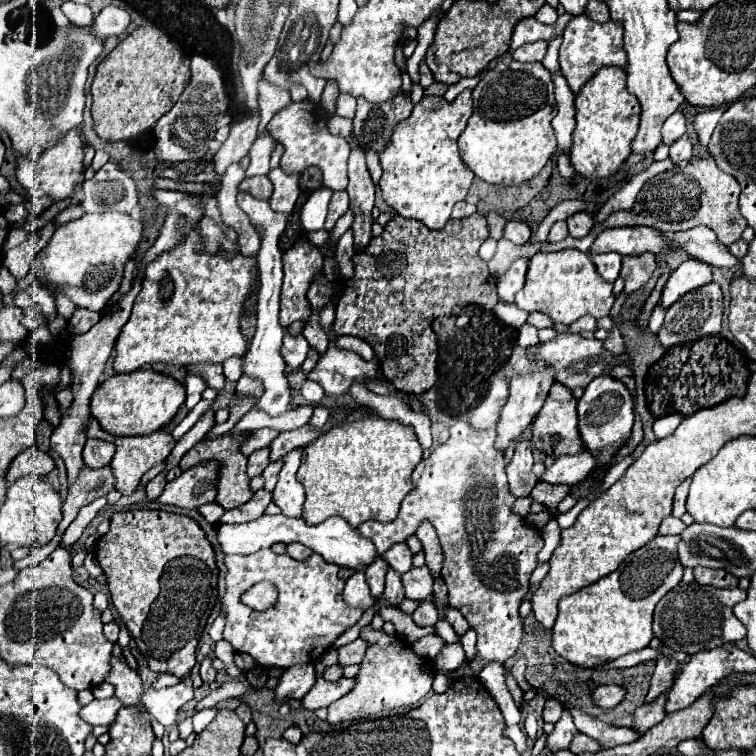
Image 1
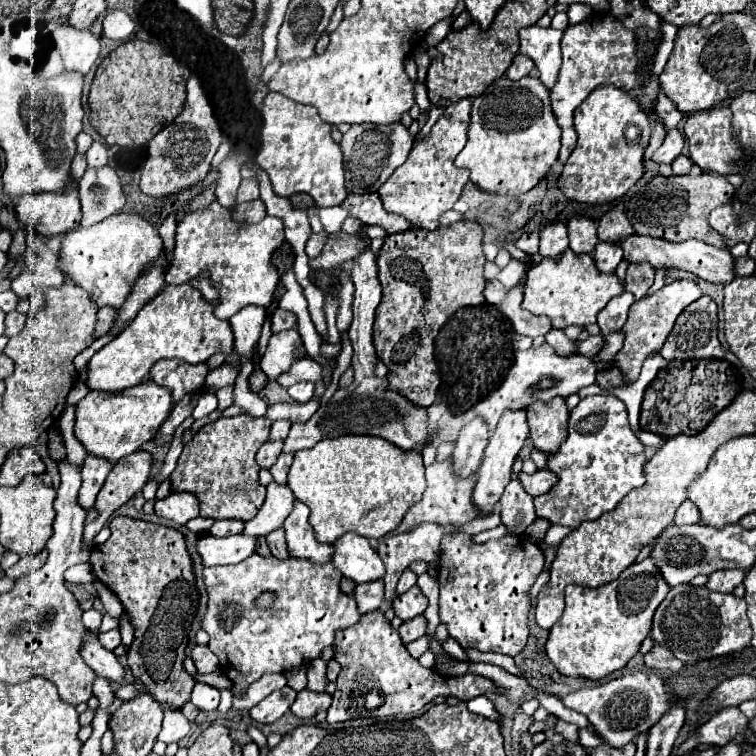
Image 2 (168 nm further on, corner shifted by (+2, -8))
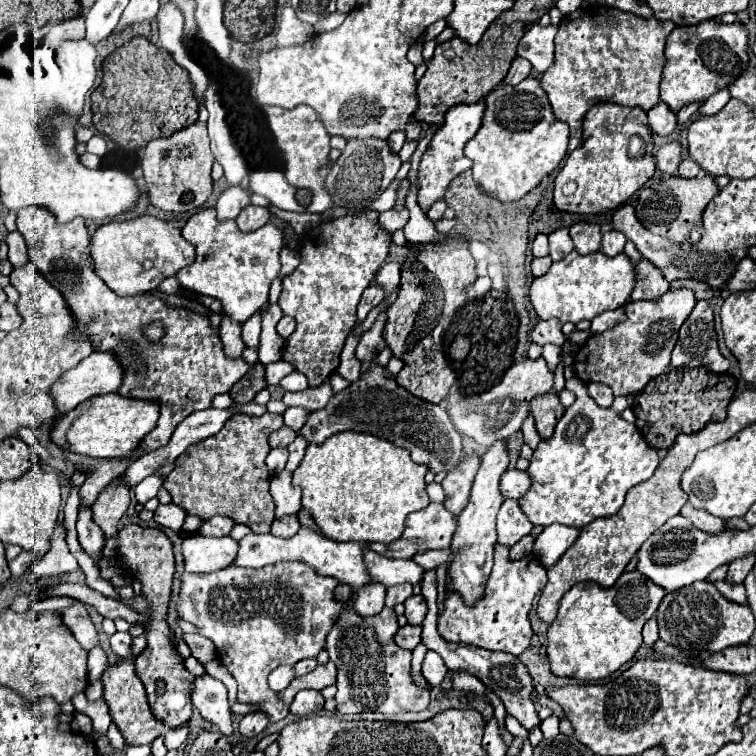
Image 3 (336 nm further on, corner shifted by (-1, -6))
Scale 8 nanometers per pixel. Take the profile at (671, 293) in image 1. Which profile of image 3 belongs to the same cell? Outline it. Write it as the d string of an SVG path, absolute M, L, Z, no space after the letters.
M670 289L656 301L630 301L626 305L626 321L600 333L592 335L574 357L576 375L588 381L606 383L614 395L640 393L648 381L662 375L670 367L670 351L676 345L678 329L694 309L696 297L692 289Z

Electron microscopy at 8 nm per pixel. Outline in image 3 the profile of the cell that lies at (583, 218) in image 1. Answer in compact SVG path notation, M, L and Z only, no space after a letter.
M588 221L574 223L570 227L570 237L574 241L574 249L580 255L588 255L588 253L594 253L600 249L602 233L600 233L600 225L596 225L596 223L588 223Z

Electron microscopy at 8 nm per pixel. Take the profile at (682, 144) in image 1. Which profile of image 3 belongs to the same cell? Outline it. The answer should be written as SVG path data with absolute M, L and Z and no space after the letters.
M686 157L686 159L680 163L678 171L676 171L676 175L678 175L678 177L686 177L686 179L696 177L696 175L700 175L700 173L702 173L700 165L698 165L698 163L694 163L690 157Z

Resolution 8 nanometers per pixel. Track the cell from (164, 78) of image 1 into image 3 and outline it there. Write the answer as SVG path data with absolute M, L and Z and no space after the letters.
M148 39L140 41L144 49L136 49L140 57L136 57L136 69L140 71L104 71L102 83L92 93L92 113L94 127L116 141L120 147L136 151L142 149L148 141L158 137L170 137L174 131L192 125L198 119L198 101L192 91L192 83L186 71L172 71L172 55L164 49L158 49Z

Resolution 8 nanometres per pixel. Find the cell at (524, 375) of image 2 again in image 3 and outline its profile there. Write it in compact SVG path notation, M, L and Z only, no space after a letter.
M544 357L538 359L522 359L520 363L512 365L500 379L498 385L494 385L492 389L480 393L480 395L472 395L472 397L464 397L460 403L448 407L450 419L454 421L456 429L466 435L472 437L476 443L490 447L494 441L510 437L512 433L520 431L524 419L528 417L528 403L544 393L550 393L554 387L554 373L550 371L550 367L546 365Z

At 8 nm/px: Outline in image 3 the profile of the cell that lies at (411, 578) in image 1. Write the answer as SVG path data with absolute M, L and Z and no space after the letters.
M422 593L408 597L408 601L404 601L404 607L406 607L404 615L410 625L420 625L428 613L428 605L426 605L426 599Z

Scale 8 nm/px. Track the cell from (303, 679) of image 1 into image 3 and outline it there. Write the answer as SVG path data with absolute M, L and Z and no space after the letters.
M254 711L254 713L244 715L244 719L240 721L240 733L246 735L246 737L254 737L254 735L262 733L268 725L270 725L270 721L268 721L266 713Z

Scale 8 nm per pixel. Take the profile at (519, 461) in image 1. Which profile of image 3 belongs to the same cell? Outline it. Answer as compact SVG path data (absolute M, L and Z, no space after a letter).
M506 499L498 511L498 541L502 545L514 545L530 533L534 525L524 517L518 499Z

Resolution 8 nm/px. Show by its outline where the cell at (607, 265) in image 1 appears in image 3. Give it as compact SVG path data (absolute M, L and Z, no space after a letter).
M608 231L602 235L602 251L608 257L616 257L618 253L622 253L624 245L626 245L626 237L618 231Z

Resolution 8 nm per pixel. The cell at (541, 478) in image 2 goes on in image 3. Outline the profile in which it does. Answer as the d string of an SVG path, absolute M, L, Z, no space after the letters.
M508 469L502 475L500 481L500 491L504 497L512 497L512 499L520 499L524 497L524 493L530 489L530 477L526 471L520 469Z

